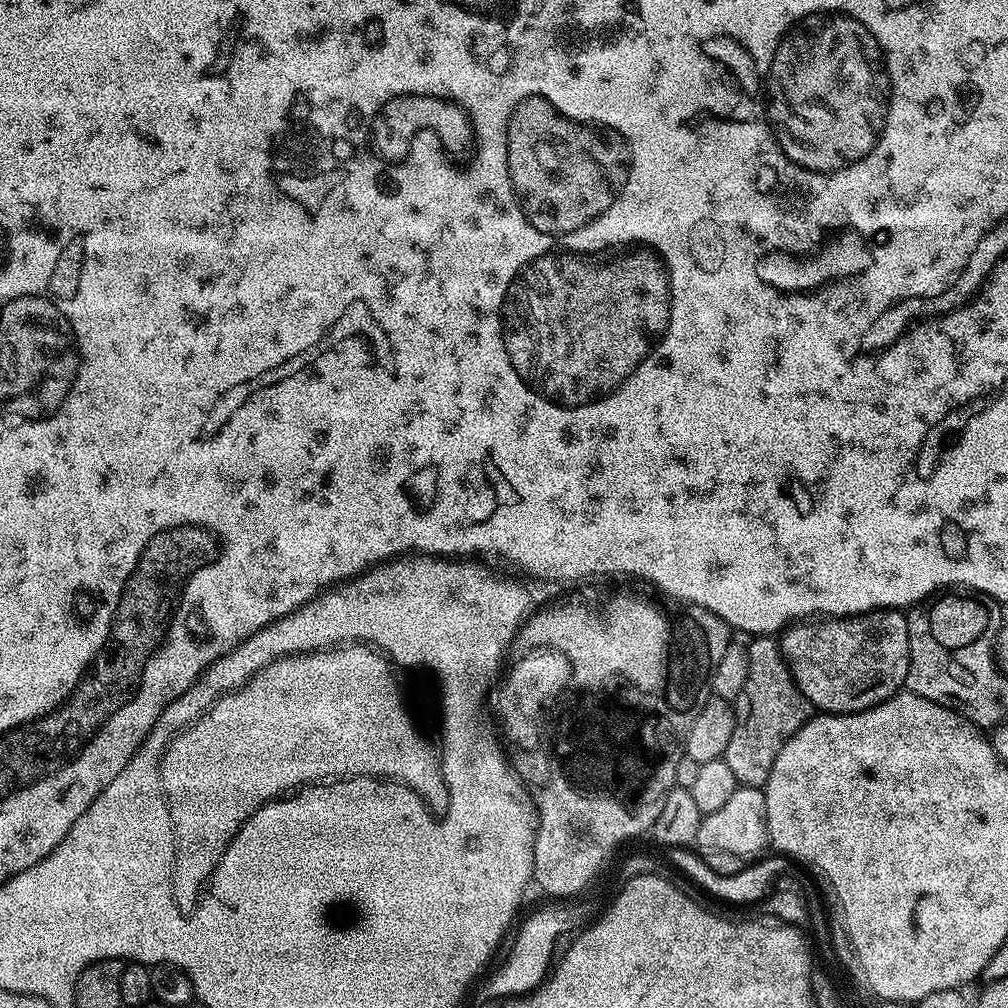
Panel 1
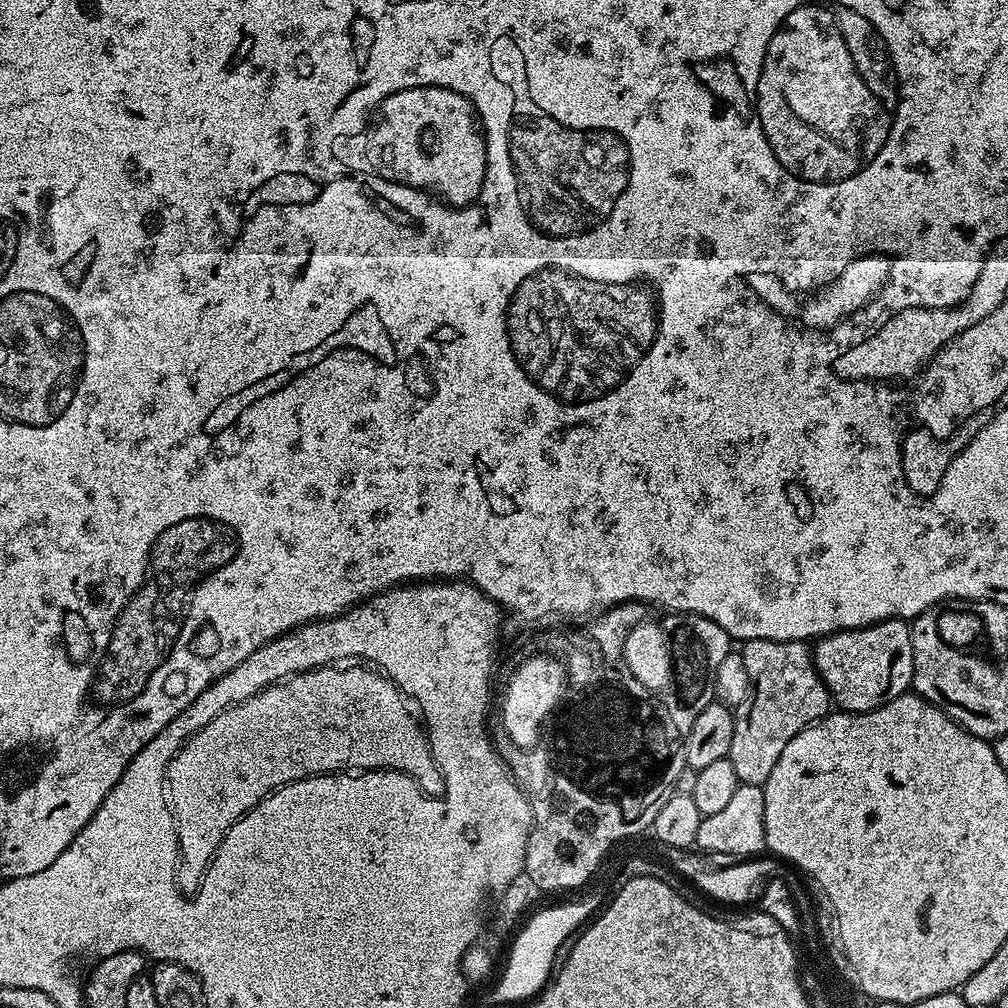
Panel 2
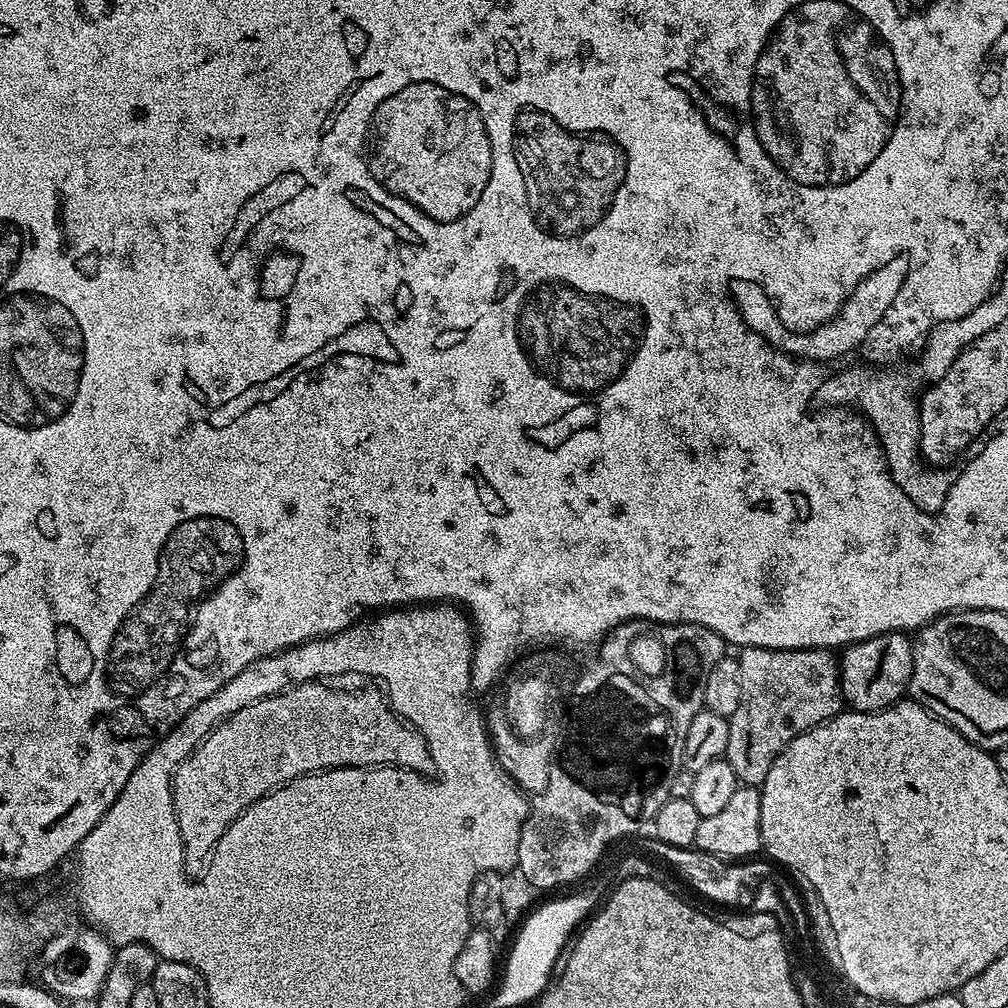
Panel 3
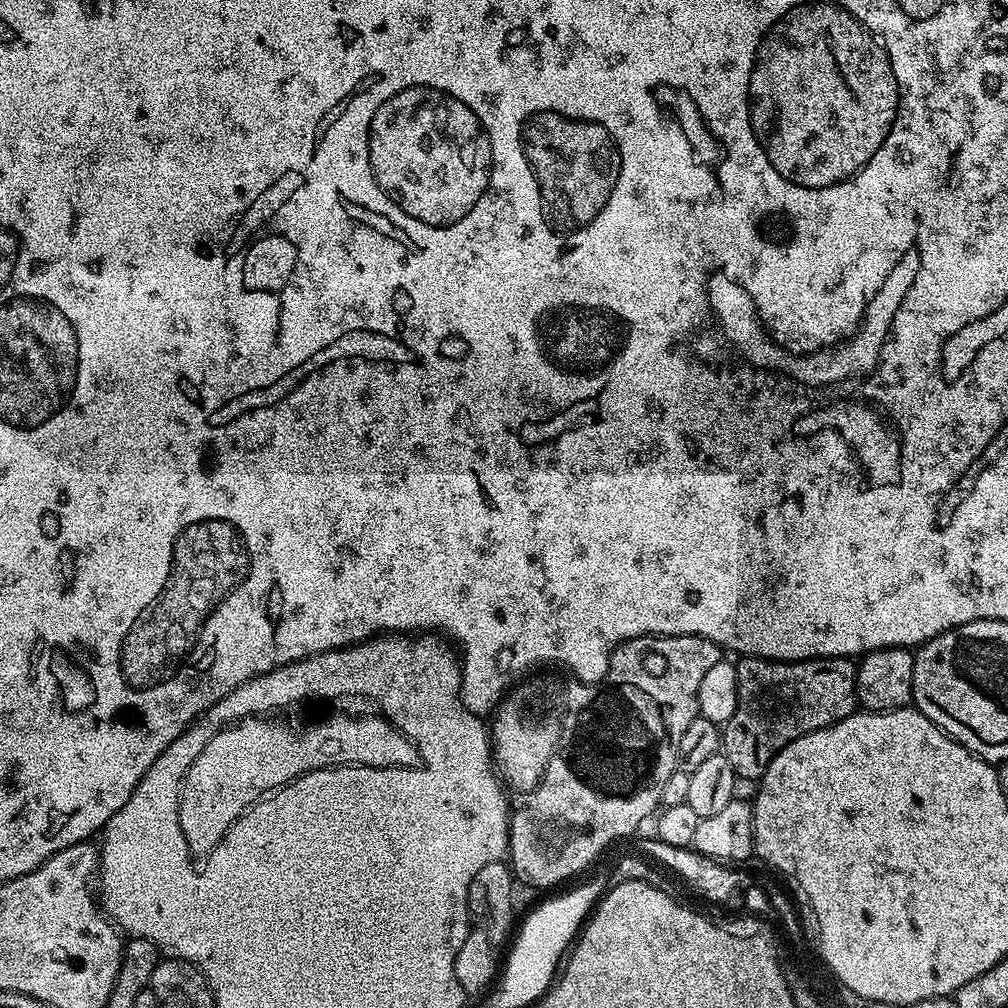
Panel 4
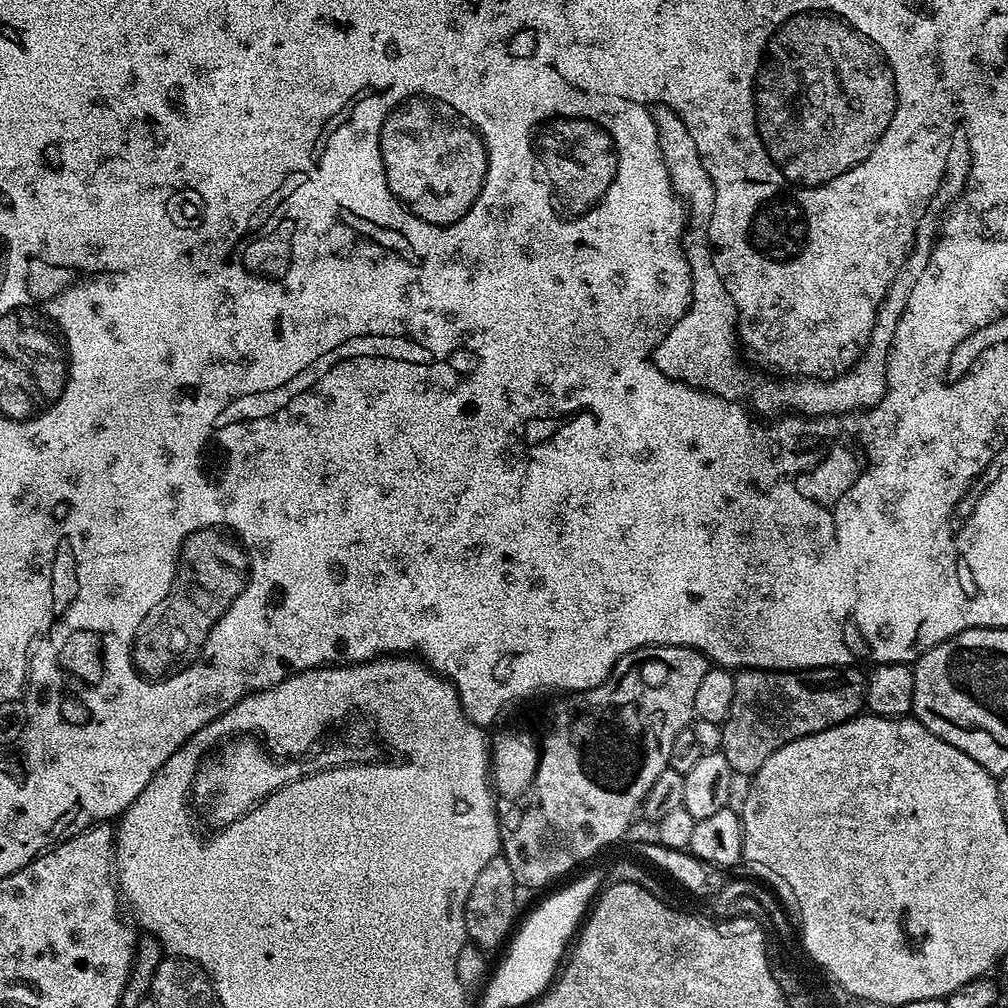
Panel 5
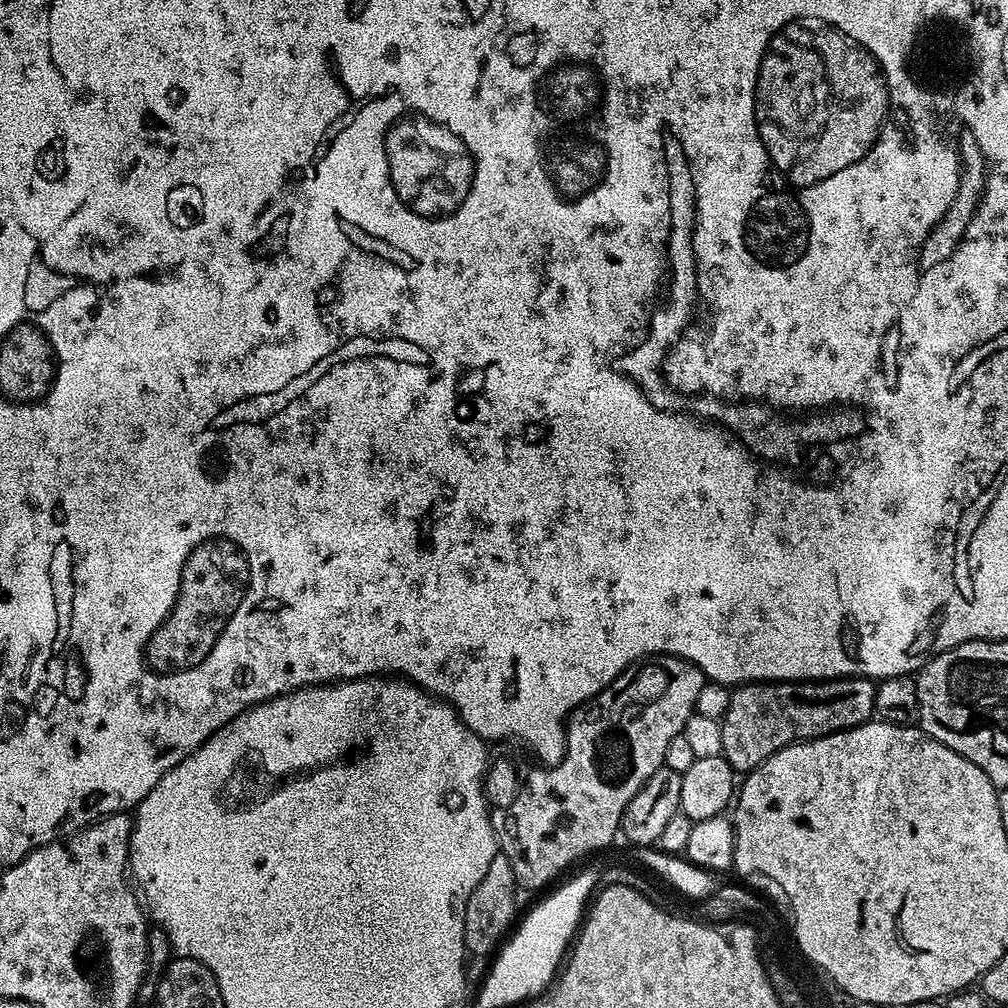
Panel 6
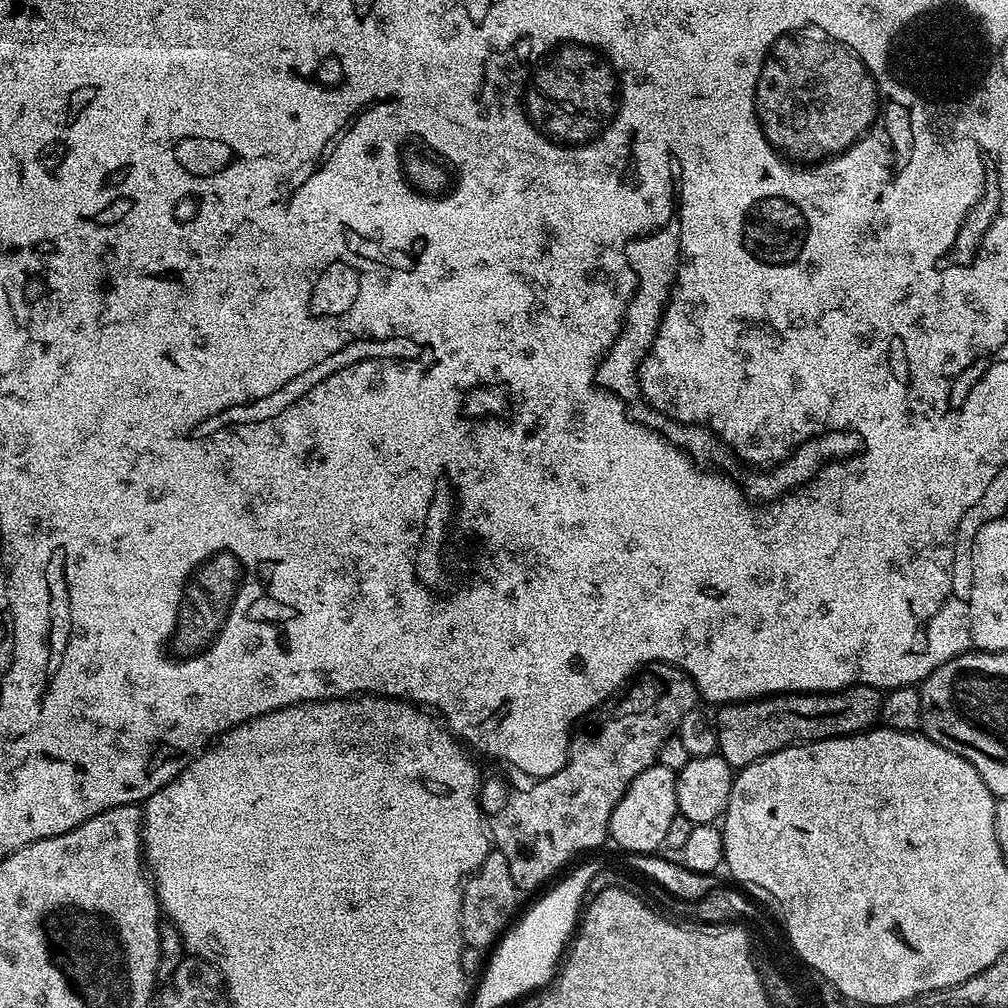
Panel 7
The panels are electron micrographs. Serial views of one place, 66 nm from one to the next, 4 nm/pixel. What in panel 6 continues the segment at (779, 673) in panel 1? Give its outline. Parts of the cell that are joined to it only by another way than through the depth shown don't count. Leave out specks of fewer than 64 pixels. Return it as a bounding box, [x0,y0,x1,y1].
[718,676,876,774]

